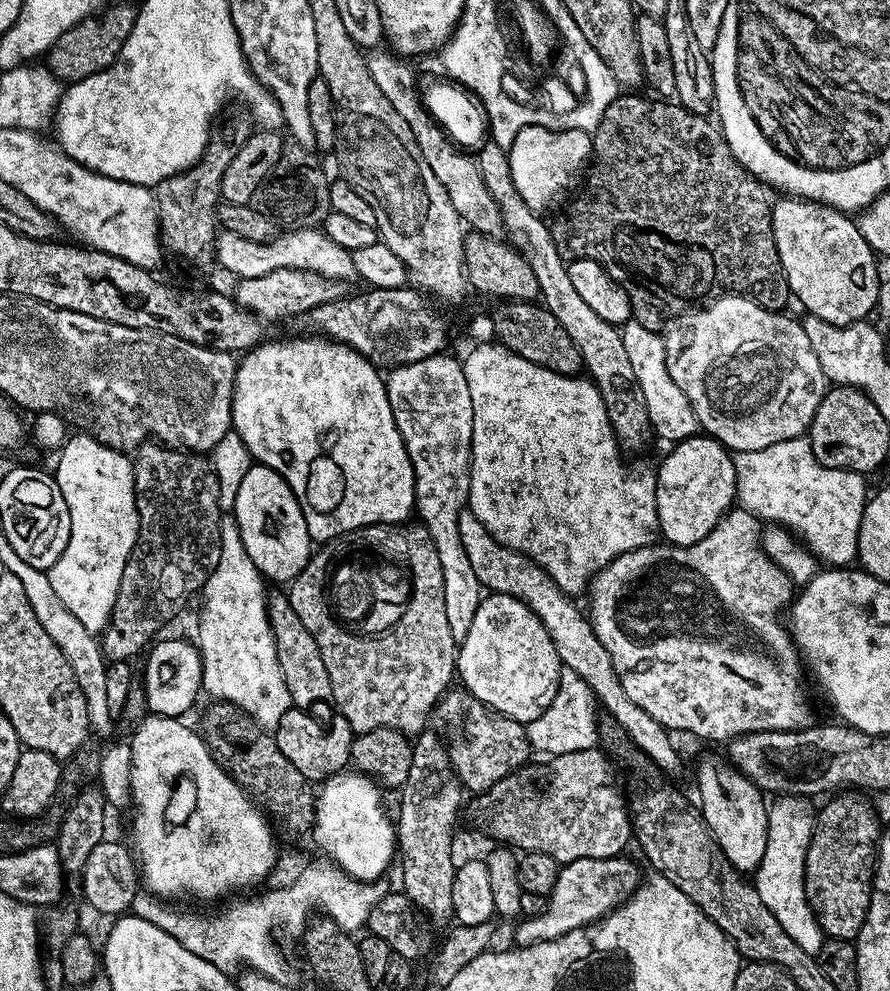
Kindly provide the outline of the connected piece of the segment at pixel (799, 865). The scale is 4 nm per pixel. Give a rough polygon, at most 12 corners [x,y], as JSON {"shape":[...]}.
{"shape":[[807,799],[769,805],[754,883],[786,934],[816,955],[805,896],[814,820]]}

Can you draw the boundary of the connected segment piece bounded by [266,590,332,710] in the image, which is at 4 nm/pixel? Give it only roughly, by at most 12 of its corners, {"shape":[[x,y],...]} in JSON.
{"shape":[[287,591],[268,621],[293,705],[331,701],[330,674]]}

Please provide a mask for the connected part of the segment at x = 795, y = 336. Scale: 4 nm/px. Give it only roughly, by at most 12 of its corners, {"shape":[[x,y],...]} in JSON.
{"shape":[[721,294],[662,332],[733,453],[803,437],[826,391],[799,319]]}

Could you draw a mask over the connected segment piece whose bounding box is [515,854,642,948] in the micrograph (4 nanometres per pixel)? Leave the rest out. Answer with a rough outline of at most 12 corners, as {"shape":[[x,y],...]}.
{"shape":[[621,854],[563,865],[546,910],[519,921],[525,948],[594,924],[642,883]]}

